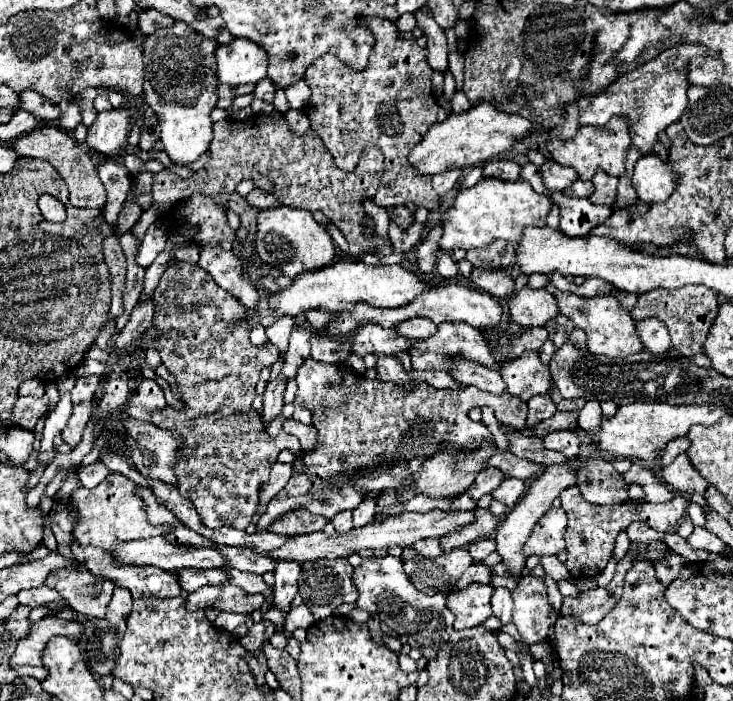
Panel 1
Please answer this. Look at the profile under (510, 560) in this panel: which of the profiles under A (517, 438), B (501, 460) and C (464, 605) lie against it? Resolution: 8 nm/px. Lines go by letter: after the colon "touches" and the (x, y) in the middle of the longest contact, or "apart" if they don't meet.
A: touches (558, 463)
B: touches (538, 474)
C: apart

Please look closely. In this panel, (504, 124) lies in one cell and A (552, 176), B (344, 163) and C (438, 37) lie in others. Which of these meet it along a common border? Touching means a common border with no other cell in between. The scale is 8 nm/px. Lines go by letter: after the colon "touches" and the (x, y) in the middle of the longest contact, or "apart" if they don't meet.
A: apart
B: touches (412, 148)
C: apart

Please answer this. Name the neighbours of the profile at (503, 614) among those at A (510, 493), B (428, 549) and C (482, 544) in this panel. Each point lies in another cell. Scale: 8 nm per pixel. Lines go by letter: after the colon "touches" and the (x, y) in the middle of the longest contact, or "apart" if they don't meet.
A: apart
B: apart
C: apart

